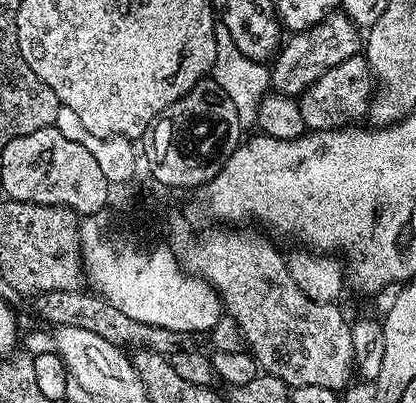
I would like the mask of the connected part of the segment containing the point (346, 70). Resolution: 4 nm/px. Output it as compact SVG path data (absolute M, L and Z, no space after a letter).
M363 54L334 65L314 81L298 97L302 121L308 131L339 131L341 127L356 125L367 116L374 94L374 76Z

